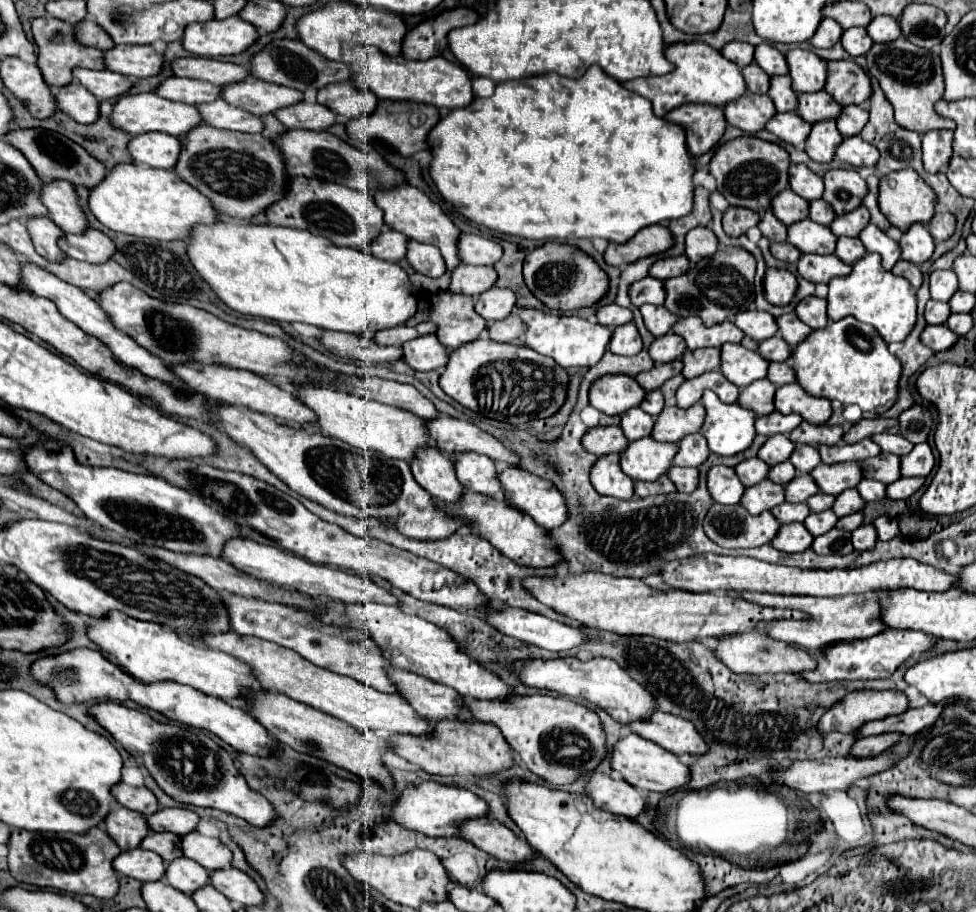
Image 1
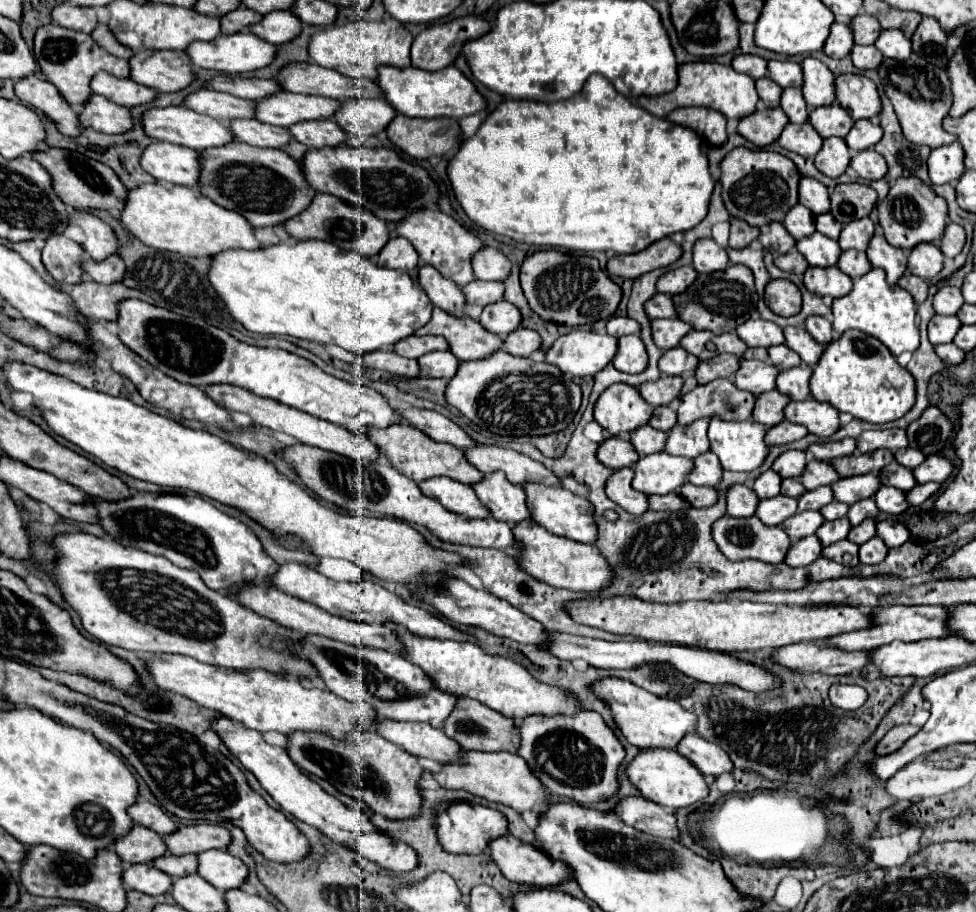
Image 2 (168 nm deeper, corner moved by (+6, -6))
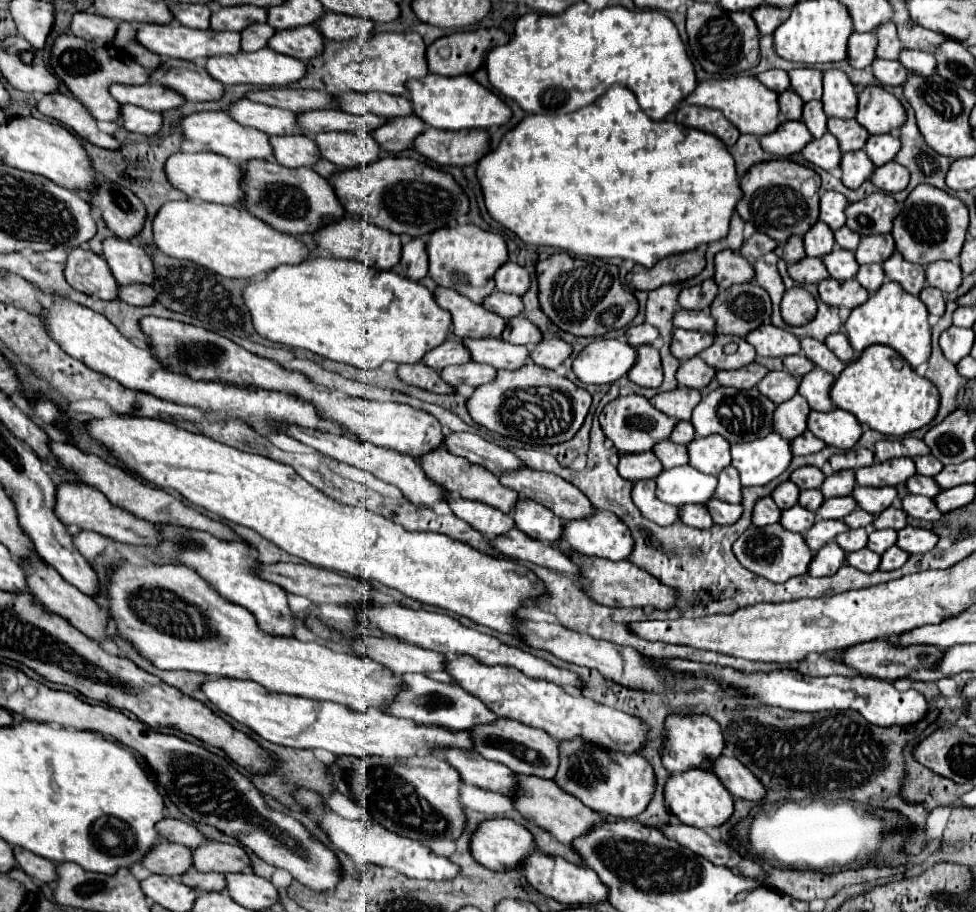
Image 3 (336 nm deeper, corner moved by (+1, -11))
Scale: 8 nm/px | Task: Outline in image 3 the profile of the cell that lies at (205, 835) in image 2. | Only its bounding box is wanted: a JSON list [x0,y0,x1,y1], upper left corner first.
[193,841,251,873]

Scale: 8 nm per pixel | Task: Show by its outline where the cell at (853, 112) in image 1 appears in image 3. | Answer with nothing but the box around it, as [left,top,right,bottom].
[865,133,901,167]

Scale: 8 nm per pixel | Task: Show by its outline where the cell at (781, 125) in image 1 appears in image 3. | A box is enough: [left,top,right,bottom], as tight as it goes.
[801,133,843,171]

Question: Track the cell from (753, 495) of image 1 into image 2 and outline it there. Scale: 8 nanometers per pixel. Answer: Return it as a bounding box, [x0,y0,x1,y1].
[756,494,798,526]

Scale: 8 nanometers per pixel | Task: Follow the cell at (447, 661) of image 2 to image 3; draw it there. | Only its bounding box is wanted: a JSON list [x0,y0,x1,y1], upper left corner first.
[447,655,649,755]

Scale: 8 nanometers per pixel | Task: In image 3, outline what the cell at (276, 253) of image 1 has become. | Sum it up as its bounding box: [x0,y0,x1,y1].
[243,257,451,371]

